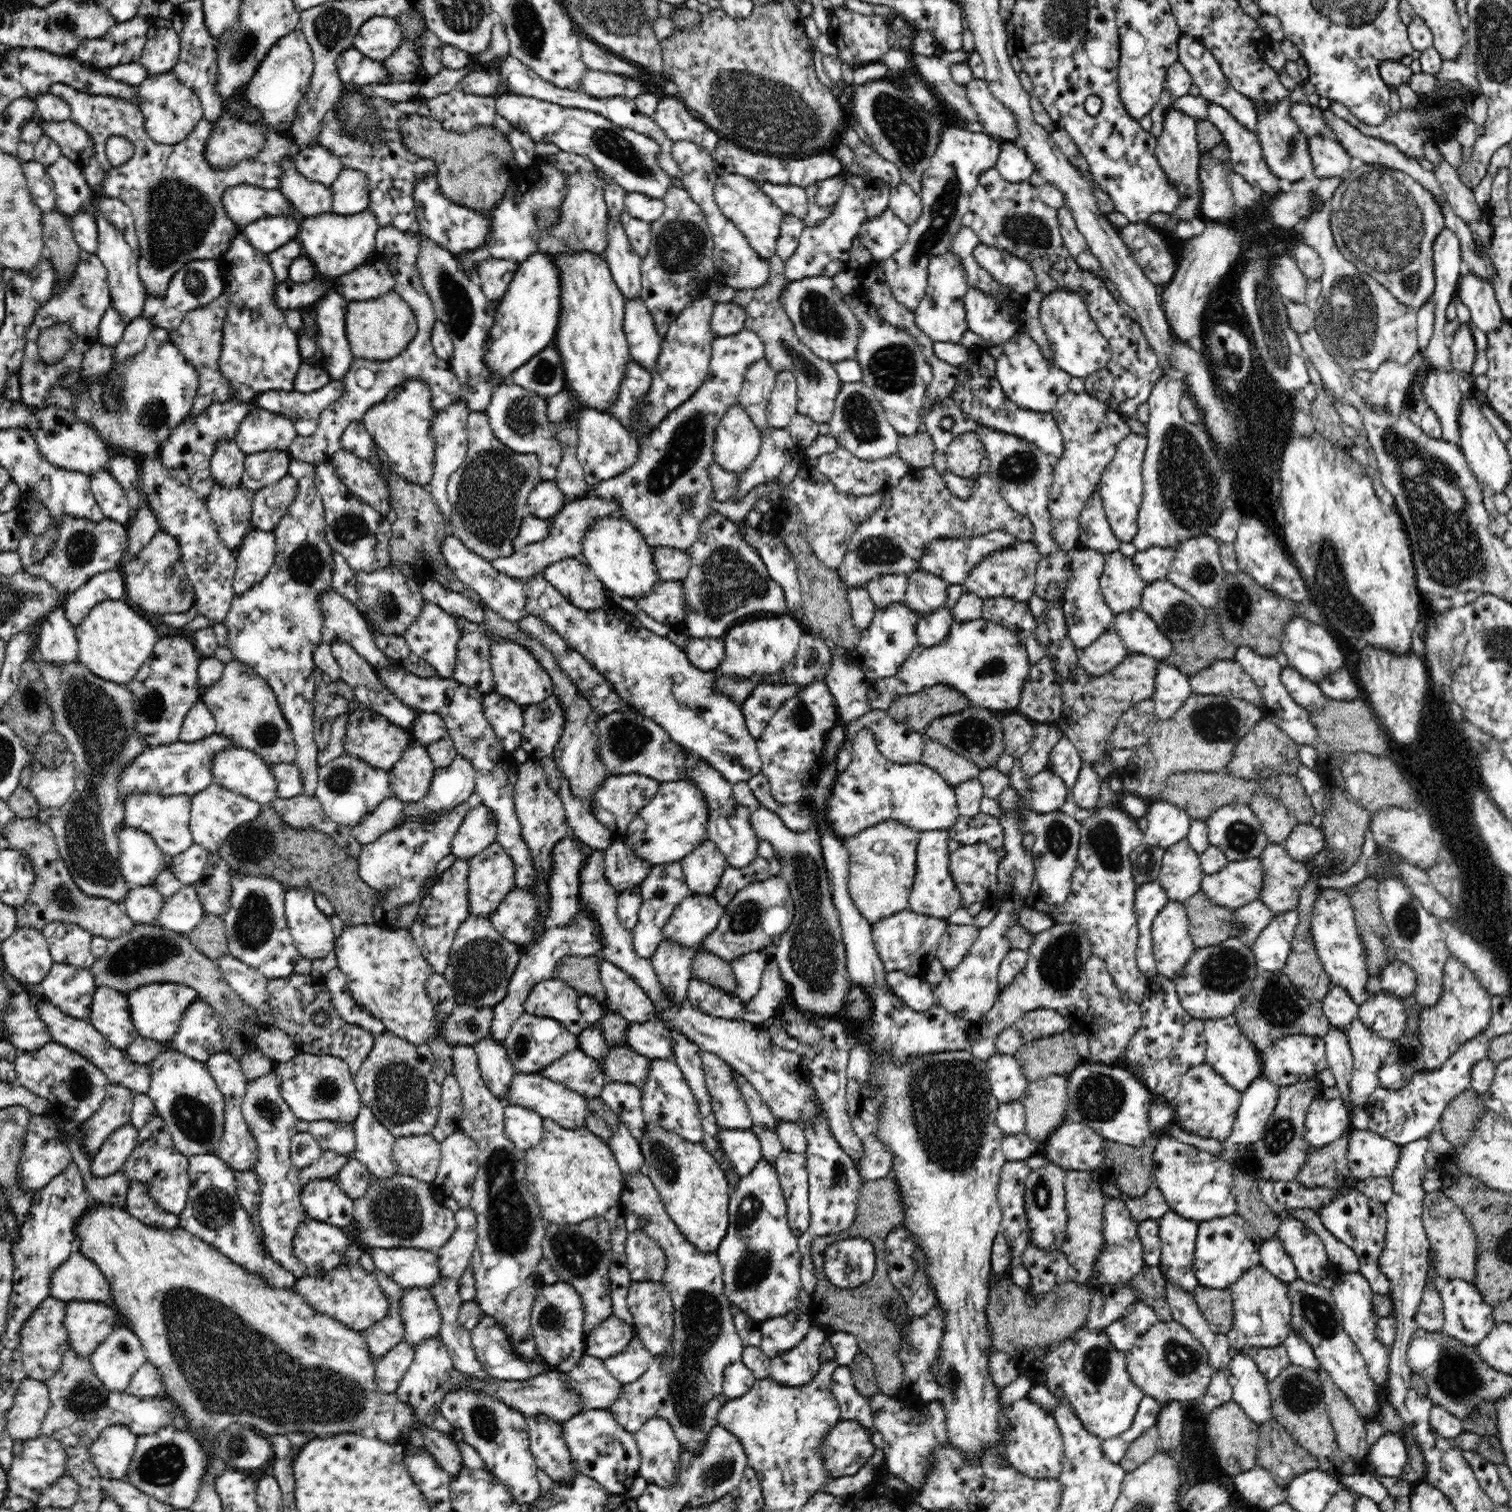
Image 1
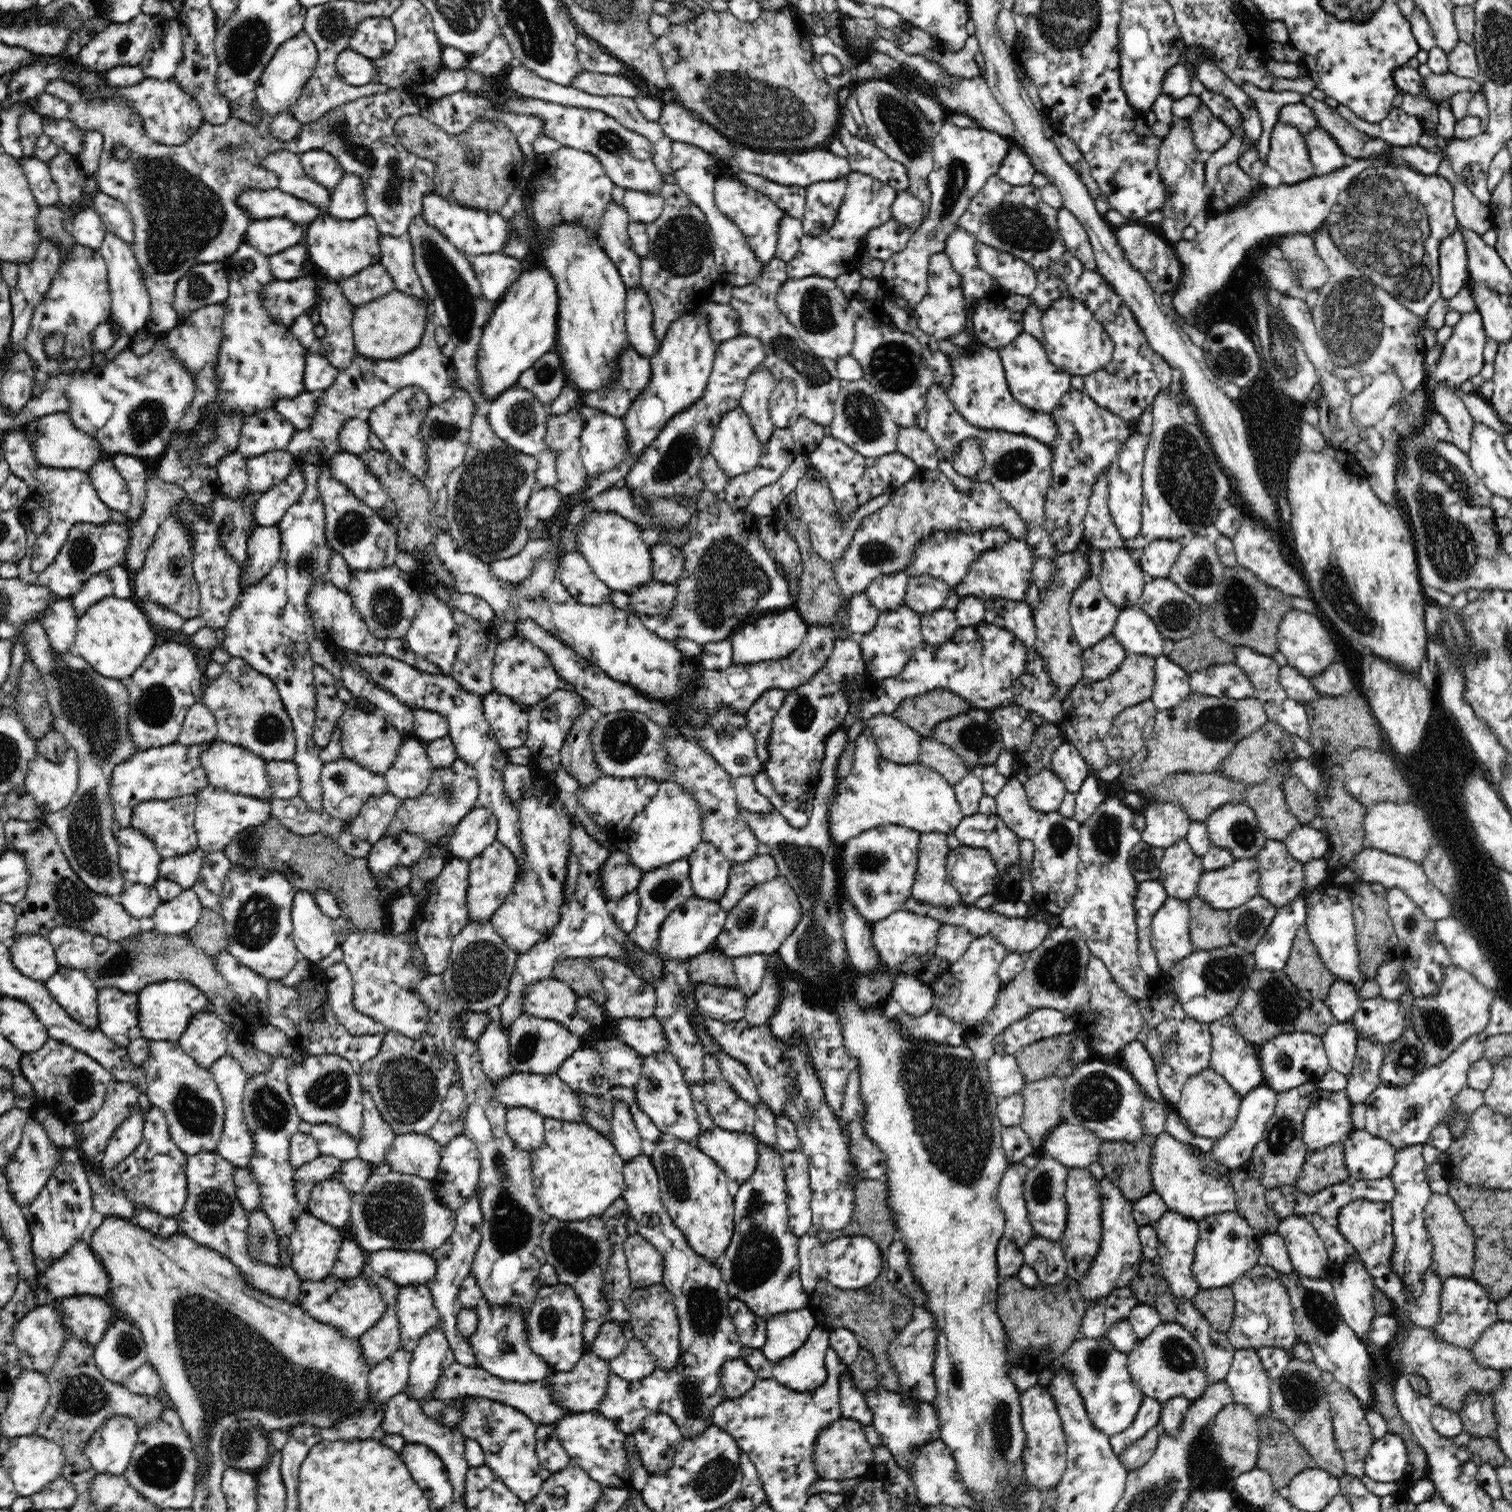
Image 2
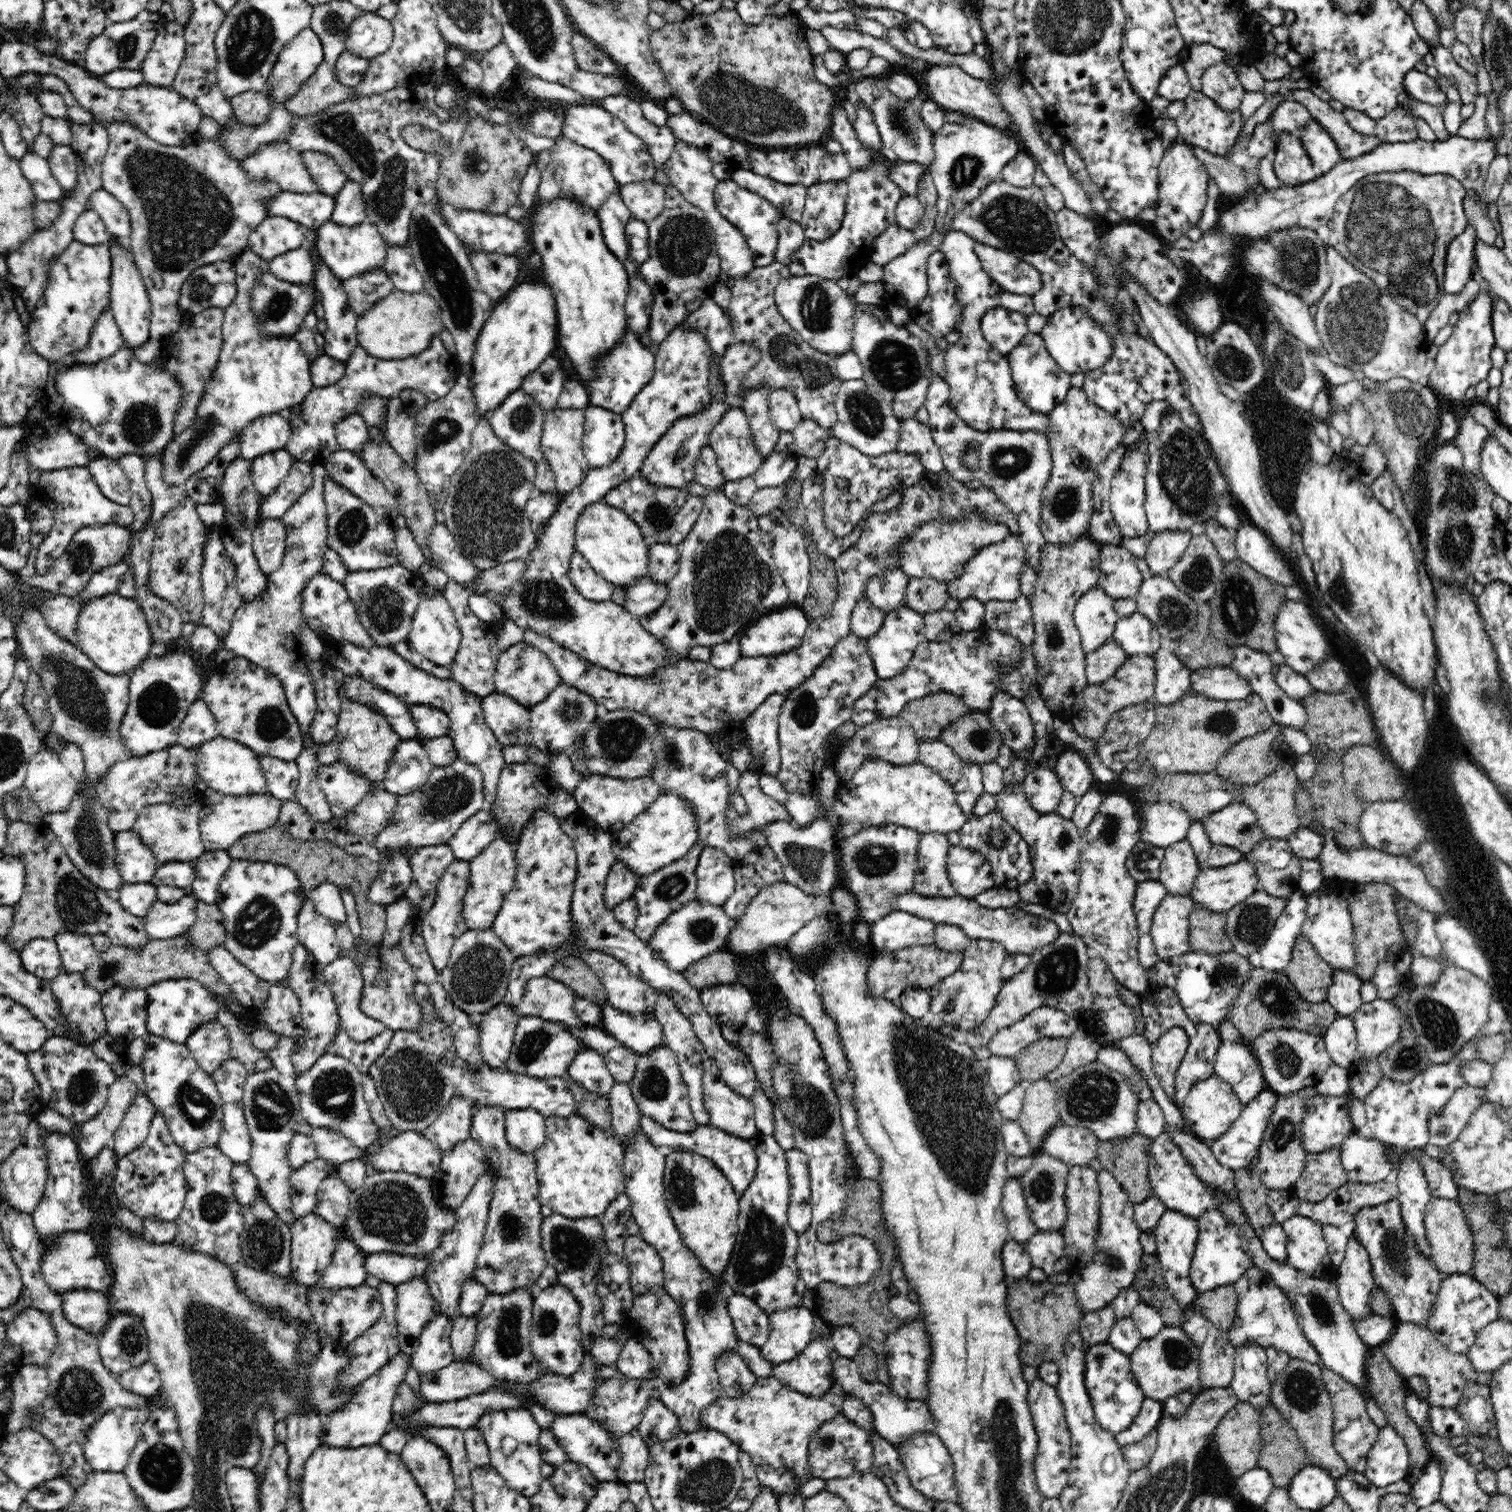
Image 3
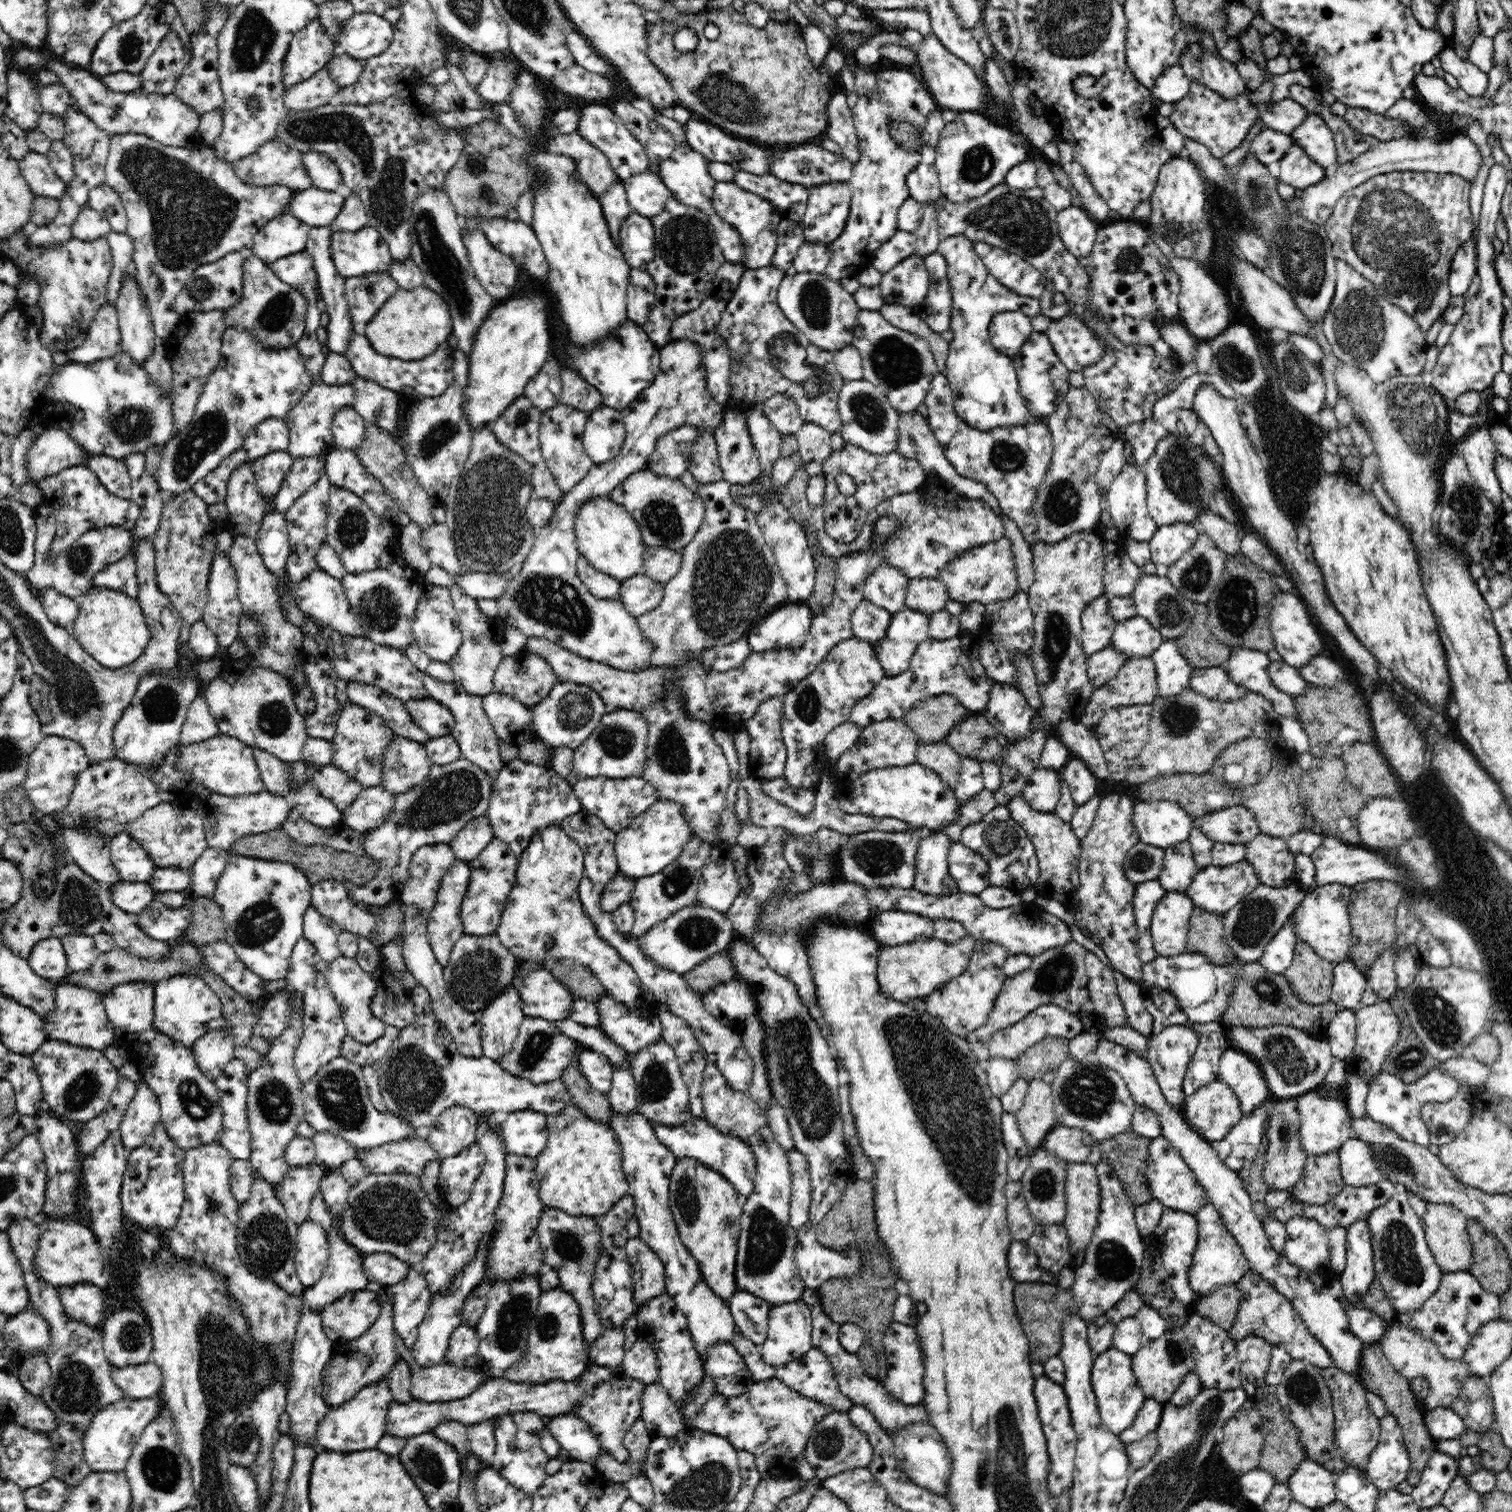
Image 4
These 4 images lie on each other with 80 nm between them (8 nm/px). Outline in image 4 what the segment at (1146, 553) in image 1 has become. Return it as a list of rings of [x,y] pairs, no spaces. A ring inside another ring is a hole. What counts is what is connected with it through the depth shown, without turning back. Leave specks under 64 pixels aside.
[[[1192,523],[1158,527],[1146,545],[1149,552],[1148,560],[1155,566],[1163,564],[1168,568],[1190,550],[1196,538],[1198,534]]]

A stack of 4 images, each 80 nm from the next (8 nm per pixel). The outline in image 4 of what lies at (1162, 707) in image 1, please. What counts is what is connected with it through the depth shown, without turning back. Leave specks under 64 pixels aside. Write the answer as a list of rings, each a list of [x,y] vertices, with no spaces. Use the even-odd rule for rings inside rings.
[[[1165,640],[1150,658],[1155,663],[1158,696],[1176,698],[1189,688],[1194,669],[1178,651],[1174,640]]]

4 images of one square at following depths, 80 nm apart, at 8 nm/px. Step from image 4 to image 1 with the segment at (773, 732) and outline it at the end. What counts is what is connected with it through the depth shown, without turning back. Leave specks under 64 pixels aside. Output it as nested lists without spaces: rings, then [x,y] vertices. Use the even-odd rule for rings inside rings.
[[[764,683],[759,685],[740,705],[746,729],[757,739],[773,714],[794,698],[802,686],[794,683]]]

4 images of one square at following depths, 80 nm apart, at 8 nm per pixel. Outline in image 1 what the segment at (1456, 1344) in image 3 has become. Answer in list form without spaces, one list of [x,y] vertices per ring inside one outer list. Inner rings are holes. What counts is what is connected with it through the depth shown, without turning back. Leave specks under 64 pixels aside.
[[[1437,1278],[1439,1294],[1443,1302],[1445,1321],[1442,1332],[1463,1342],[1466,1346],[1476,1347],[1480,1341],[1495,1327],[1493,1306],[1482,1300],[1482,1295],[1475,1285],[1460,1279]]]

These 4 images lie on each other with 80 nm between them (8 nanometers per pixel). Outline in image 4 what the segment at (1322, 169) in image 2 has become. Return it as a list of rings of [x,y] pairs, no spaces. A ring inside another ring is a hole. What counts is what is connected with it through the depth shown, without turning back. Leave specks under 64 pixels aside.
[[[1308,113],[1304,122],[1290,135],[1306,155],[1325,171],[1338,164],[1338,152],[1332,131],[1318,113]]]

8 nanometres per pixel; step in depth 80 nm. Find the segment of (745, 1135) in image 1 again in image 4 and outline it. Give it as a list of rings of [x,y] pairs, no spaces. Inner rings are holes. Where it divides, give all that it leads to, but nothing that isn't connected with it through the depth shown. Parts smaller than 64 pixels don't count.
[[[692,1118],[686,1126],[668,1127],[651,1121],[655,1138],[675,1157],[682,1156],[690,1159],[696,1159],[706,1165],[708,1169],[720,1173],[724,1176],[738,1194],[747,1197],[754,1186],[756,1175],[756,1158],[753,1150],[742,1139],[738,1139],[723,1133],[720,1133],[714,1126],[711,1126],[705,1119]]]

